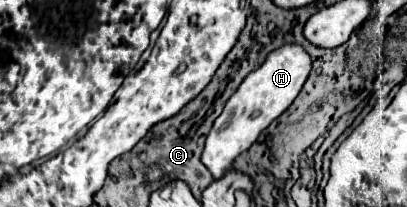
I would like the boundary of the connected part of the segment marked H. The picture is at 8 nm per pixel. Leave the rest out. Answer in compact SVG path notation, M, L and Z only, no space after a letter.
M292 42L280 46L278 50L272 50L266 56L264 64L244 78L240 88L226 102L224 112L216 118L206 138L202 162L212 172L214 178L220 178L228 168L232 168L234 158L244 150L248 150L254 144L254 140L260 136L260 132L294 102L310 70L312 70L310 54L302 48L302 44Z

